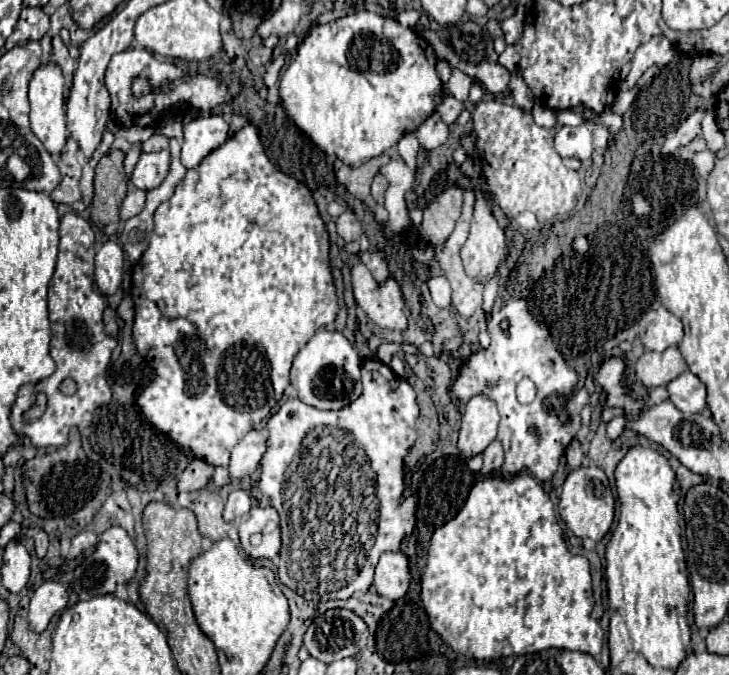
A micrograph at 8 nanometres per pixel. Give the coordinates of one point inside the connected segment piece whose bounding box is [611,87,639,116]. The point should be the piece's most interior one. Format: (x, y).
(624, 99)

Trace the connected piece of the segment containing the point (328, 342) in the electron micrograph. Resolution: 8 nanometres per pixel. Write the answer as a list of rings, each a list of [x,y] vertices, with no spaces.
[[[320,328],[310,342],[296,354],[290,370],[290,382],[298,390],[298,398],[320,410],[340,410],[362,394],[360,356],[354,346],[338,330]]]

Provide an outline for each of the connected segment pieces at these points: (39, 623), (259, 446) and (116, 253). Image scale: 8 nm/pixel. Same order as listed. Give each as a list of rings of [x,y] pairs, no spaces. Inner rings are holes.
[[[44,582],[38,586],[30,598],[28,622],[34,632],[44,632],[50,618],[62,612],[68,604],[69,593],[60,582]]]
[[[250,430],[242,438],[242,442],[232,450],[232,458],[228,466],[232,478],[250,476],[258,468],[264,452],[266,452],[266,432]]]
[[[106,242],[96,254],[96,272],[94,282],[104,296],[110,296],[118,290],[124,272],[124,250],[116,242]]]

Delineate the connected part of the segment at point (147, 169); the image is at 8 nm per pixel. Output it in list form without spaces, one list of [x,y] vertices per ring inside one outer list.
[[[168,150],[142,154],[134,168],[130,182],[140,190],[152,190],[164,182],[168,170],[170,170],[170,152]]]

